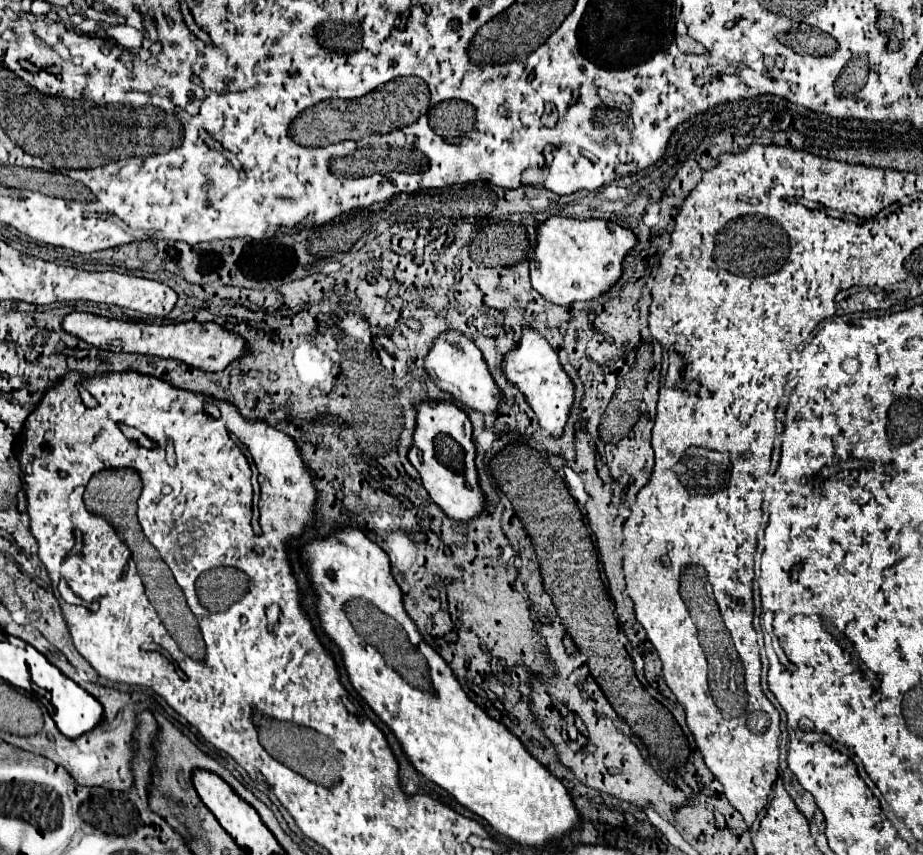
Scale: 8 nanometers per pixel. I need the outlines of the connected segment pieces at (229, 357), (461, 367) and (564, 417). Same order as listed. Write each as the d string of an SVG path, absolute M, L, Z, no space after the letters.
M71 312L63 318L61 328L99 350L173 358L173 360L185 362L187 366L199 368L203 372L221 372L229 362L233 362L235 358L241 358L247 352L245 340L241 336L213 322L207 322L207 324L177 322L177 324L157 326L157 324L145 324L145 322L127 322L127 320L103 318L103 316L83 314L83 312Z
M445 330L443 334L439 334L433 340L433 344L425 356L425 370L431 378L431 382L435 382L441 390L449 392L455 400L463 402L471 410L477 410L483 414L491 414L497 410L501 392L499 392L497 384L493 382L479 348L463 332Z
M523 328L521 340L515 348L511 348L501 362L505 378L521 390L529 406L535 410L539 424L545 432L551 432L551 436L559 438L563 434L565 422L569 420L569 410L573 404L573 382L563 372L555 350L549 346L549 342L535 330L535 328Z

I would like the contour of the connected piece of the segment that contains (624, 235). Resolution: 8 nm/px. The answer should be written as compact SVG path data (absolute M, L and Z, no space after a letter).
M551 216L537 226L535 258L529 262L531 286L545 300L559 306L567 306L577 300L593 300L619 280L623 258L635 244L635 234L615 222Z

